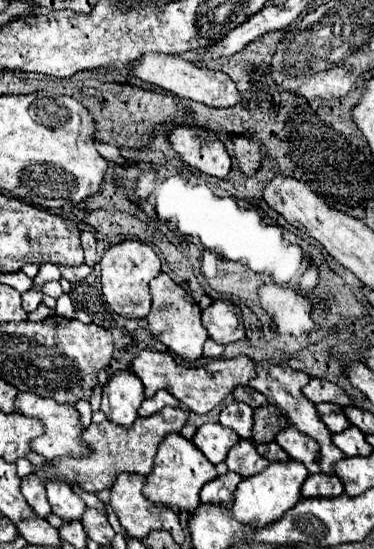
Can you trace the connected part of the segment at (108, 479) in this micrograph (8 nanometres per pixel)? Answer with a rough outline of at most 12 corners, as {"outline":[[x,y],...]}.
{"outline":[[164,407],[130,429],[112,421],[82,433],[90,455],[34,469],[96,495],[118,473],[148,475],[160,441],[188,413]]}

